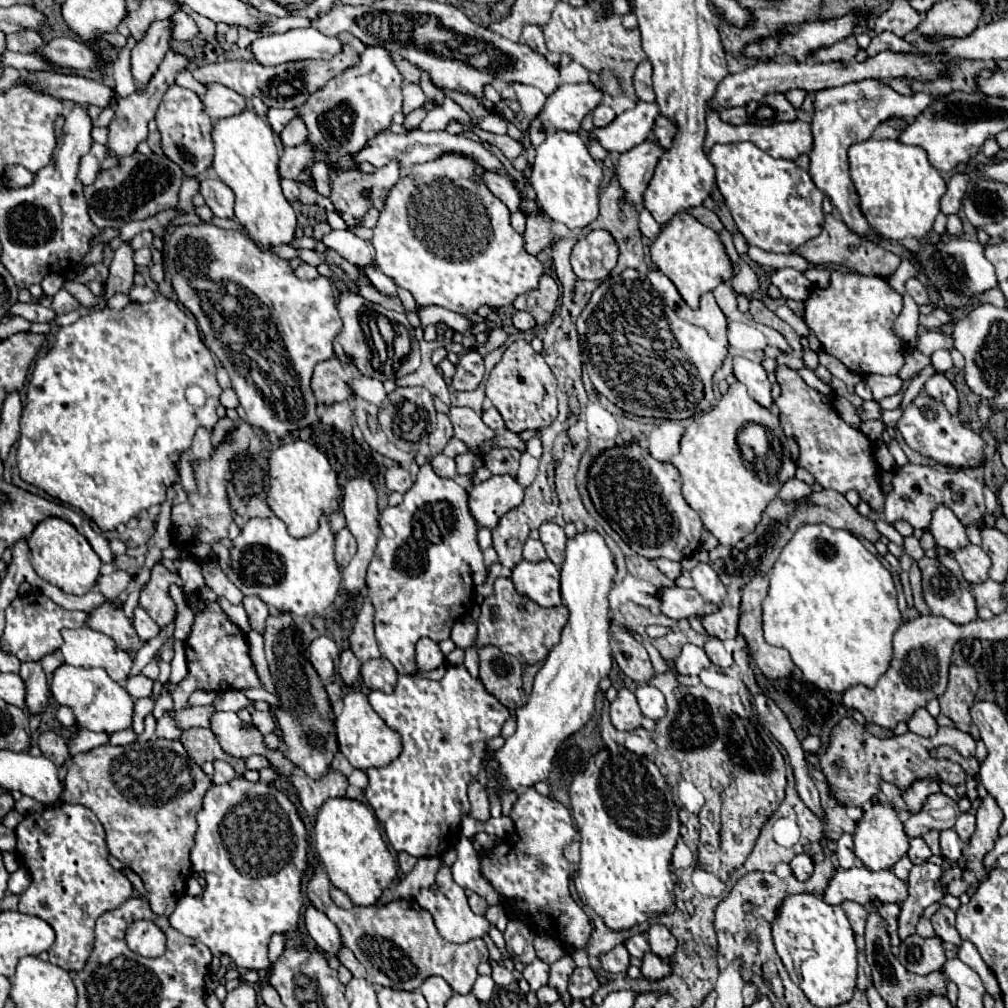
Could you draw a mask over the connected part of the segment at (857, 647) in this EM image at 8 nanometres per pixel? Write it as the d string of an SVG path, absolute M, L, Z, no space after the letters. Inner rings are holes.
M823 523L803 525L795 531L769 575L769 593L763 601L763 635L769 645L789 651L809 683L837 693L855 685L875 687L893 659L891 639L899 625L901 613L897 609L893 577L855 535Z

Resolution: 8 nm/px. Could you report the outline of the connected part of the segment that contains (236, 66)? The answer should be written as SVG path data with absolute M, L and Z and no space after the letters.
M343 51L333 55L331 59L305 59L305 61L295 61L295 63L281 63L279 67L259 67L259 63L251 61L223 61L223 63L213 63L213 65L203 65L193 71L193 77L199 83L221 83L235 93L243 95L245 99L259 97L269 109L271 107L283 107L283 109L297 109L301 107L307 97L327 85L333 77L339 73L359 65L359 55L345 55Z

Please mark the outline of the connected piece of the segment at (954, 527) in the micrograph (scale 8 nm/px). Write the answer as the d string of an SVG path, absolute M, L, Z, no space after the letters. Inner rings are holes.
M937 507L929 531L935 535L935 541L939 547L945 547L949 553L955 553L969 545L965 527L955 519L953 511L947 511L947 507Z

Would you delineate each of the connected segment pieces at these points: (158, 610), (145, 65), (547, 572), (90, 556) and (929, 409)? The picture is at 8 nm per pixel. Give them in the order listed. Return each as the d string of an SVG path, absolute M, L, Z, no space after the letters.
M155 563L155 567L151 569L151 581L145 585L139 597L139 607L143 607L151 615L151 619L159 623L159 627L167 627L175 617L175 603L167 591L171 583L183 587L179 575L169 573L161 563Z
M157 21L151 25L143 41L139 41L133 51L131 51L131 73L137 85L137 91L143 91L151 77L157 73L165 53L169 51L169 41L171 41L171 23Z
M549 559L539 563L521 561L511 575L515 589L521 595L527 595L541 607L557 607L561 605L559 591L559 567Z
M59 517L45 519L35 527L31 537L27 539L29 543L29 553L31 553L31 565L37 571L37 575L51 585L59 587L65 593L73 595L85 595L97 581L99 577L99 567L101 559L99 555L91 549L87 539L67 521Z
M919 393L915 401L903 409L901 419L897 421L897 429L913 451L931 457L937 463L967 467L969 461L983 461L983 437L975 433L967 423L963 423L957 415L951 415L941 401L929 397L927 393Z

